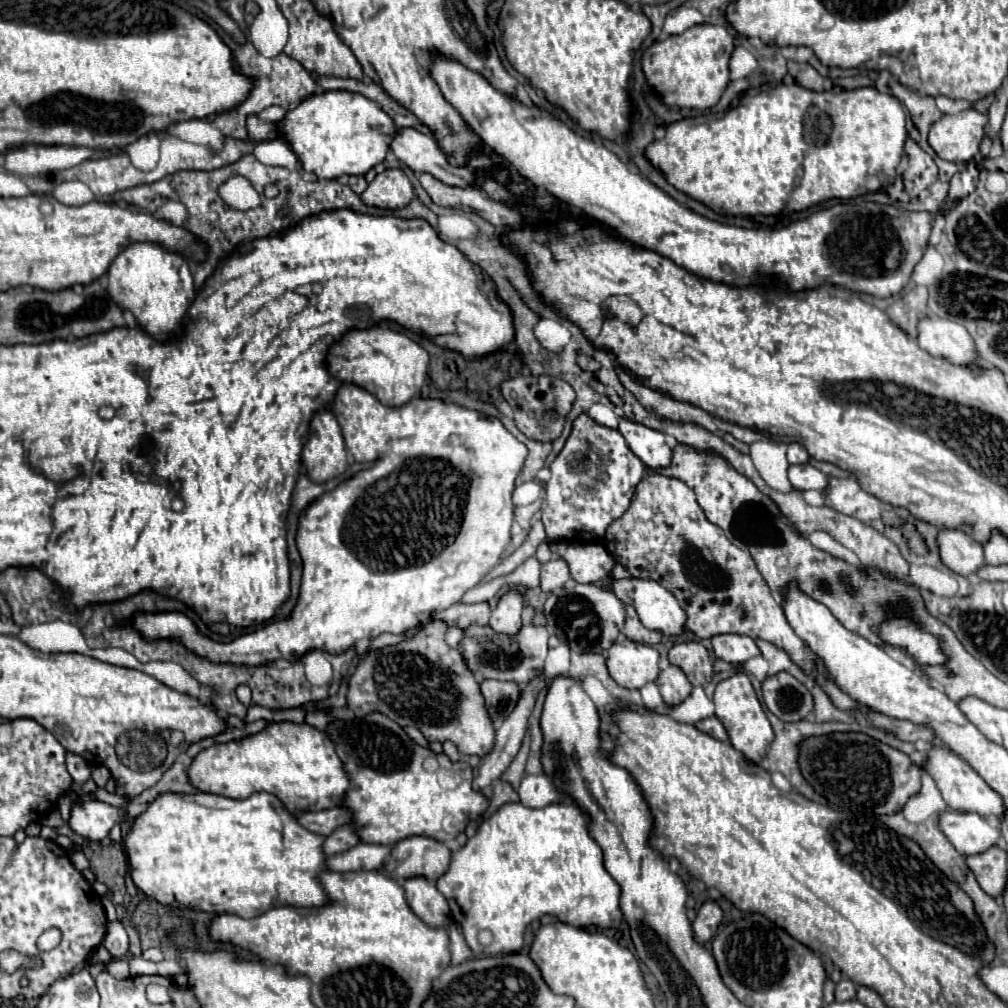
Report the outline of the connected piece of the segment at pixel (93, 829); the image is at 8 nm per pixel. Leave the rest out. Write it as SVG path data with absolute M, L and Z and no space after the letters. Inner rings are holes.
M86 800L74 804L68 826L88 840L104 840L112 826L124 824L130 818L132 816L128 816L128 812L120 806L112 806L100 800Z

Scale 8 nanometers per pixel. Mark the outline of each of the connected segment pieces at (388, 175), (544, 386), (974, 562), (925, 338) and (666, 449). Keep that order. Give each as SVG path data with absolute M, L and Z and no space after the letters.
M402 170L380 172L360 194L364 204L376 208L390 208L390 210L408 206L412 196L414 196L414 188Z
M516 376L510 380L504 380L500 384L504 400L514 410L514 422L522 434L526 434L532 440L540 442L552 442L560 436L564 418L572 408L572 402L576 398L572 386L560 378L554 376Z
M944 530L938 534L938 546L942 562L960 576L970 576L982 568L984 552L982 544L976 542L962 530Z
M928 316L918 324L918 344L936 358L958 366L980 366L972 336L954 320Z
M620 418L618 424L620 434L626 438L626 444L630 450L650 468L662 468L670 466L672 460L672 448L666 444L666 436L658 430L652 430L640 422L632 422L626 418Z

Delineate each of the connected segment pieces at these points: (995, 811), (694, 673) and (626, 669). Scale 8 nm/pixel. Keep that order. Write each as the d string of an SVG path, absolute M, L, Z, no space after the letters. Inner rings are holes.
M932 746L926 754L926 766L924 770L936 780L940 792L942 792L942 798L946 800L946 804L952 808L952 810L960 810L960 812L974 812L974 814L980 814L982 818L988 818L988 816L994 816L998 820L1004 818L1004 812L1006 812L1006 806L1004 806L1004 800L998 792L994 792L980 776L978 772L974 772L974 768L964 762L960 756L956 756L952 750L948 748L942 748L942 746Z
M698 642L676 644L668 652L670 664L678 666L692 686L706 686L712 678L712 662L708 658L708 650Z
M624 638L614 642L608 650L608 672L620 686L640 690L658 678L658 660L660 654L656 648Z

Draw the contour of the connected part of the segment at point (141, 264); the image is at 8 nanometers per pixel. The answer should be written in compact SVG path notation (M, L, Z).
M136 242L122 250L108 268L108 294L122 308L130 310L138 324L152 338L168 338L180 330L188 306L194 302L190 264L182 254L168 252L160 244Z

